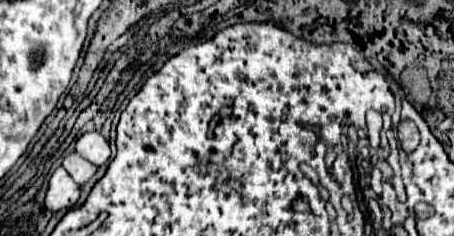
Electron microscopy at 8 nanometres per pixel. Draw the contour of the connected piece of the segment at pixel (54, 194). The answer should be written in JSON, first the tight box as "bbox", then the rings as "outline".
{"bbox":[45,167,79,213],"outline":[[[57,167],[49,179],[45,207],[57,213],[61,209],[71,209],[77,203],[77,199],[79,199],[79,185],[71,179],[71,175],[63,167]]]}

